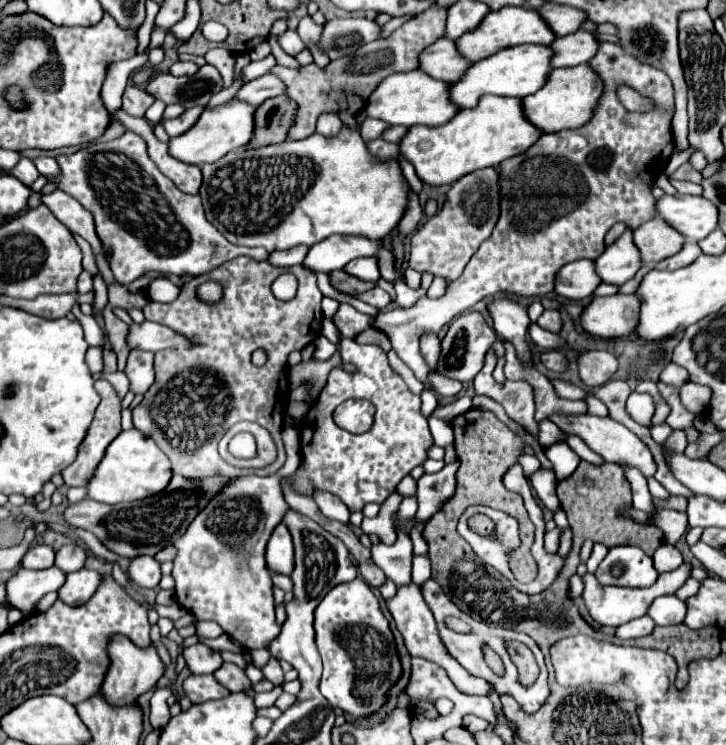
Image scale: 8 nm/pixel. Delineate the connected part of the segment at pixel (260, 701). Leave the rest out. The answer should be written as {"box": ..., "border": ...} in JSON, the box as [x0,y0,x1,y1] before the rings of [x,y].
{"box":[254,685,283,709],"border":[[[283,685],[275,687],[270,692],[256,693],[254,697],[254,704],[257,709],[270,707],[274,705],[274,702],[283,693]]]}

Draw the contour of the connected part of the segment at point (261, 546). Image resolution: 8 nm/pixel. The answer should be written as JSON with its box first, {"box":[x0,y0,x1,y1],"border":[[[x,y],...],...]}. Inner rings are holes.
{"box":[173,473,289,649],"border":[[[277,473],[271,477],[239,477],[231,481],[217,497],[209,501],[209,505],[197,515],[197,519],[189,525],[185,535],[175,541],[177,557],[173,567],[175,577],[175,595],[181,607],[199,619],[217,621],[227,635],[231,635],[243,649],[263,649],[267,647],[281,631],[275,623],[275,607],[273,607],[273,583],[271,573],[265,565],[265,545],[277,527],[283,521],[289,505],[285,503],[283,491],[279,487]]]}

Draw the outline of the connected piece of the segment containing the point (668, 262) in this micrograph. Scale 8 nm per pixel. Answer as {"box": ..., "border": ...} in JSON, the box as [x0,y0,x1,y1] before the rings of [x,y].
{"box":[655,241,701,269],"border":[[[687,241],[687,243],[683,245],[683,249],[681,249],[677,255],[667,257],[667,259],[663,259],[663,261],[655,263],[655,269],[679,269],[679,267],[691,265],[699,255],[701,255],[699,245],[697,245],[697,243]]]}

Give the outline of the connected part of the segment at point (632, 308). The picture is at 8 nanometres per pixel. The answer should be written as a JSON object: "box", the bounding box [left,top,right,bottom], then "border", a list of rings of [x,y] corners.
{"box":[581,293,641,339],"border":[[[635,293],[595,297],[591,305],[585,307],[581,315],[581,325],[585,331],[597,337],[605,339],[627,337],[637,327],[639,307],[641,307],[641,297],[637,297]]]}

